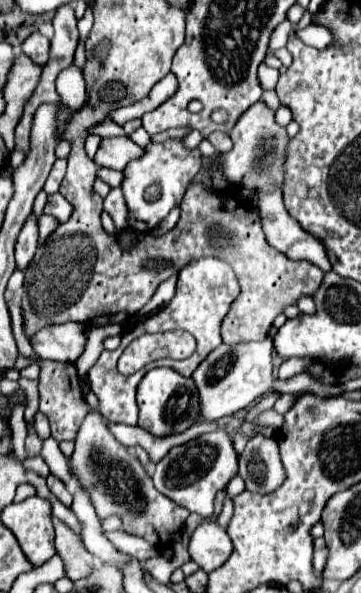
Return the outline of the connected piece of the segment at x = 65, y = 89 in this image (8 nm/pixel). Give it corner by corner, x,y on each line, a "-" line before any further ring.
70,66
68,70
64,70
58,76
56,90
60,94
60,100
68,108
72,108
72,110
80,110
82,106
88,104
88,96
86,96
86,88
84,88
84,78
82,78
82,72
76,66

